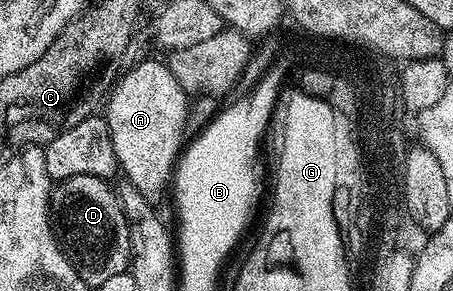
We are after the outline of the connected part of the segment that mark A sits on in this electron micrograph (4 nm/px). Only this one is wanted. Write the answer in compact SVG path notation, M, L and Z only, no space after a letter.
M149 59L146 63L137 63L117 84L109 95L109 136L115 145L115 157L119 164L120 174L126 175L128 186L139 189L143 197L150 201L157 198L165 191L165 186L170 186L175 175L175 164L183 151L185 139L185 122L189 119L189 103L179 82L168 71L166 64Z

